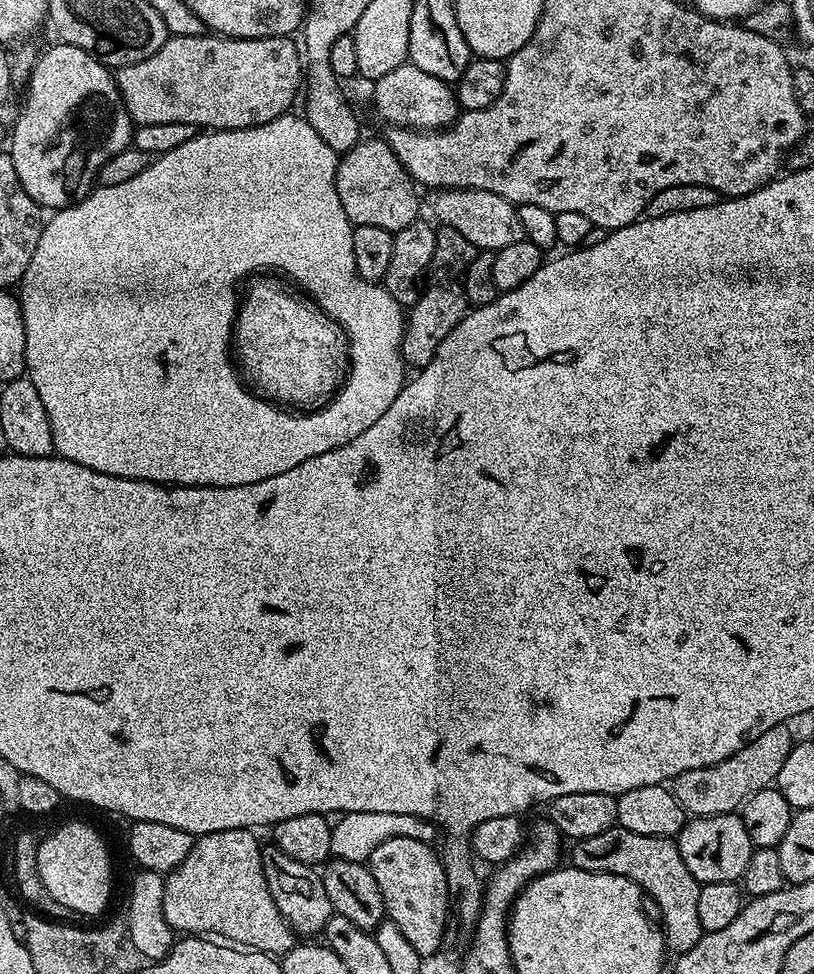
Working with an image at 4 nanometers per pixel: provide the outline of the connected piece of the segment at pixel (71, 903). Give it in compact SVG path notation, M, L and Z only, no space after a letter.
M64 824L57 832L45 835L38 846L38 874L42 874L42 882L53 898L75 915L98 915L112 896L112 856L107 842L88 824Z

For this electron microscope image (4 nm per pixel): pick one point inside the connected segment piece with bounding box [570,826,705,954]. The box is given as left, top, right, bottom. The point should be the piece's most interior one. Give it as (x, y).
(654, 863)

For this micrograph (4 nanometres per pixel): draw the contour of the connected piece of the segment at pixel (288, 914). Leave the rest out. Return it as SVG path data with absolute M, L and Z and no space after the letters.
M275 846L261 847L260 857L266 882L270 886L270 894L274 898L274 906L278 906L284 921L292 927L297 937L319 937L326 922L334 914L330 897L326 894L323 875L313 865L297 862L296 859L290 858L290 854L282 854L282 850Z

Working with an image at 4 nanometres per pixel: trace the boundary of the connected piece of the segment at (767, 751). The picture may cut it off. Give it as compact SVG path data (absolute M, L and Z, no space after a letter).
M788 724L774 726L774 730L766 730L766 734L742 746L742 750L738 750L738 754L734 754L729 760L723 760L714 766L702 766L698 770L686 770L676 777L671 790L684 807L685 813L693 817L736 812L743 809L745 802L758 794L758 790L773 787L778 778L778 770L782 770L794 743L790 729Z

